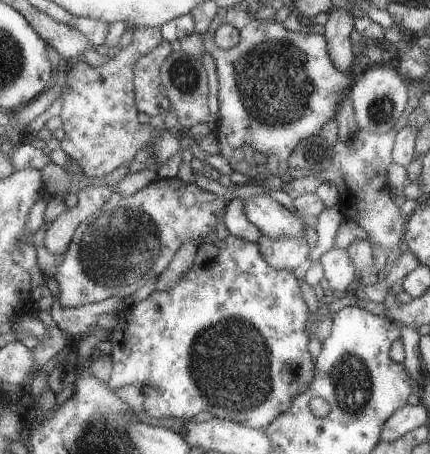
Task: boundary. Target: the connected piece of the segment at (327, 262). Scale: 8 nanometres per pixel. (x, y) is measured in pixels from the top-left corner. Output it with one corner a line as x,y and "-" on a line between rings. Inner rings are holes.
333,247
321,257
321,264
325,269
324,277
335,294
343,295
356,279
356,269
348,250

